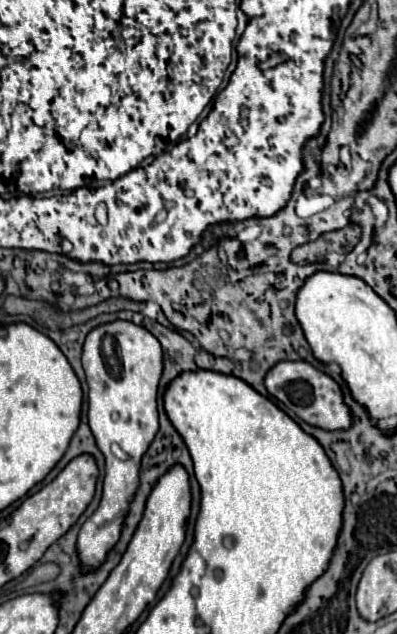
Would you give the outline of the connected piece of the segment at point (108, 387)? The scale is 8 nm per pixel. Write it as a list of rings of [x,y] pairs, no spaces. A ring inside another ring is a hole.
[[[116,319],[114,323],[102,323],[94,327],[86,335],[82,365],[86,371],[86,383],[90,387],[90,429],[100,451],[106,457],[102,501],[94,515],[86,519],[78,535],[80,561],[82,567],[90,571],[106,559],[106,553],[120,539],[122,519],[126,517],[130,499],[138,489],[140,457],[146,453],[158,431],[156,393],[162,375],[162,347],[148,329],[134,325],[132,321]],[[116,447],[120,449],[120,453],[116,451]]]

